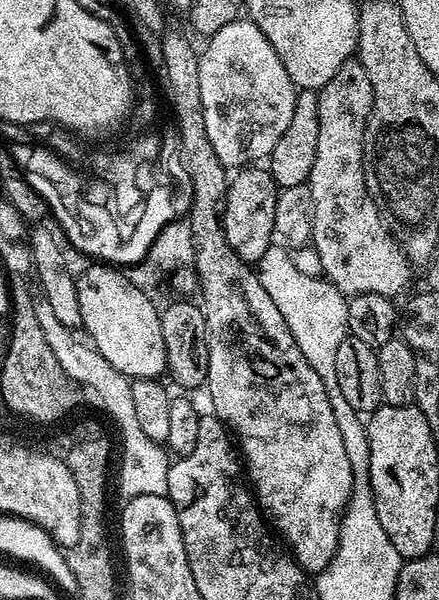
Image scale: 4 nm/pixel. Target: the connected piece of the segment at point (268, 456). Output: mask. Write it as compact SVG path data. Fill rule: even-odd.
M179 31L164 34L162 42L164 67L161 70L161 91L163 95L167 94L167 103L175 114L175 123L179 126L177 155L192 182L189 218L195 246L193 270L198 294L203 294L201 306L207 326L209 373L205 392L211 398L210 410L237 440L246 478L262 514L276 532L279 530L283 534L282 542L289 548L295 562L308 573L318 573L333 561L339 544L343 508L351 496L353 469L345 454L345 441L341 441L341 429L337 429L337 417L333 417L329 393L325 393L321 377L313 373L313 365L305 361L305 353L297 349L297 341L293 341L293 333L289 333L285 317L281 317L281 309L277 309L277 305L273 305L273 297L265 293L265 285L261 285L256 268L237 257L237 253L233 253L227 244L223 232L223 210L229 171L221 165L221 161L217 161L213 145L209 145L209 135L205 133L205 117L201 109L200 52L194 51L190 41Z

